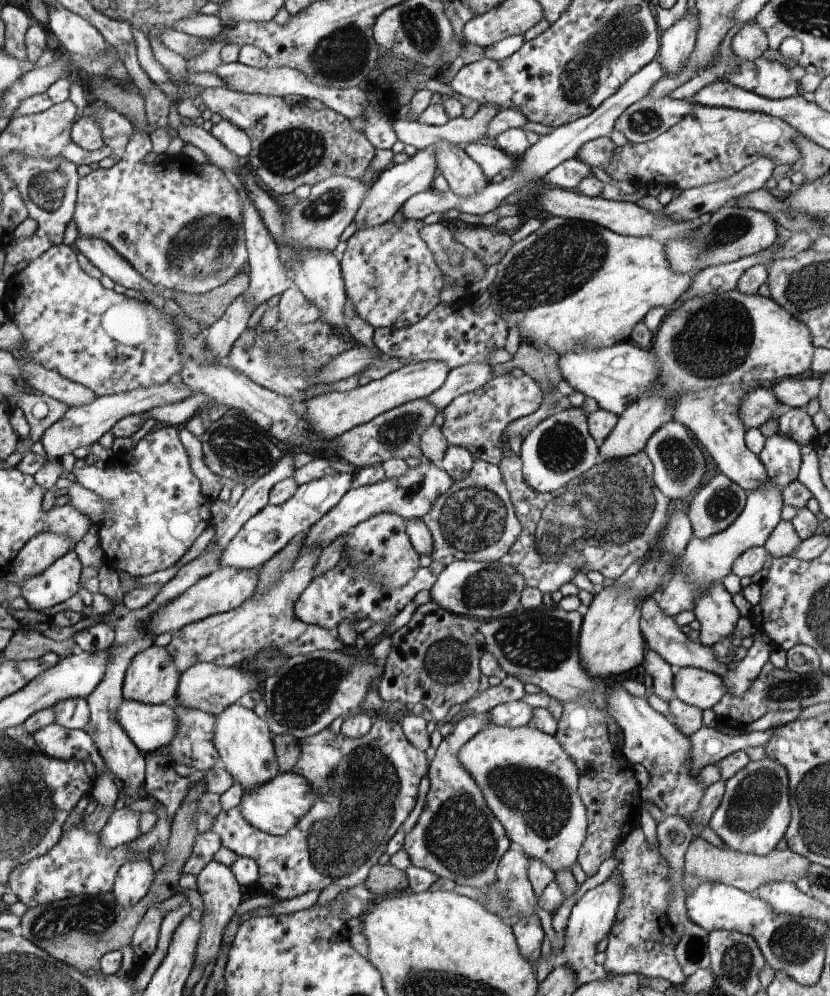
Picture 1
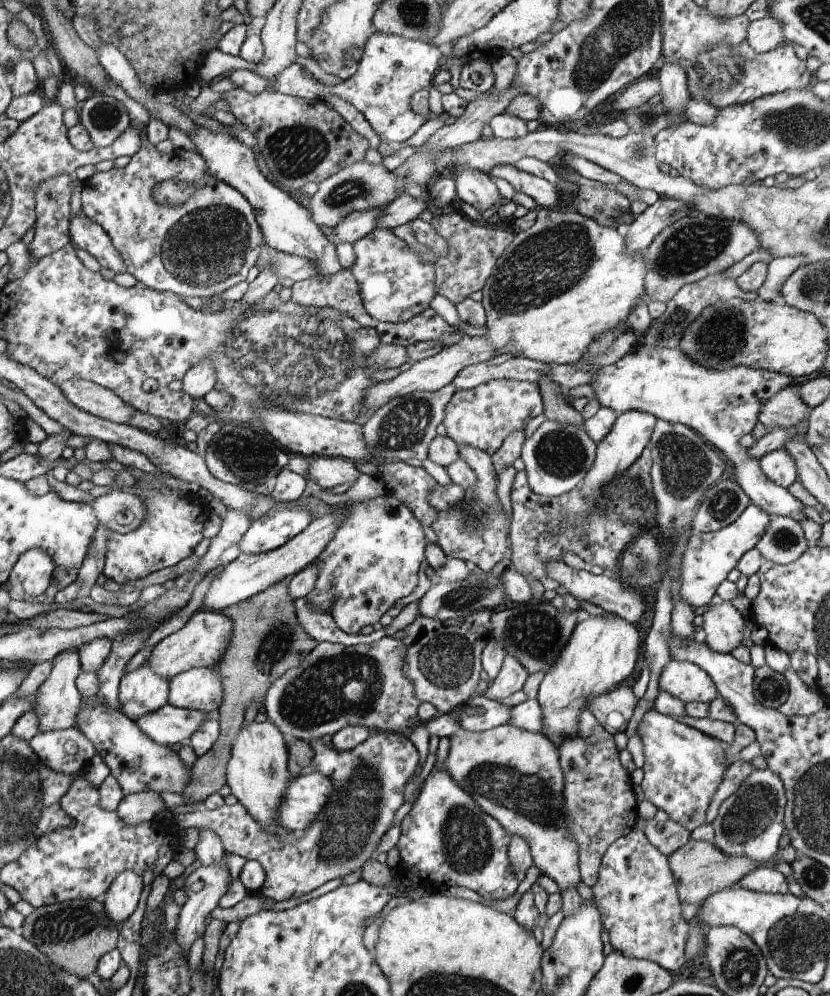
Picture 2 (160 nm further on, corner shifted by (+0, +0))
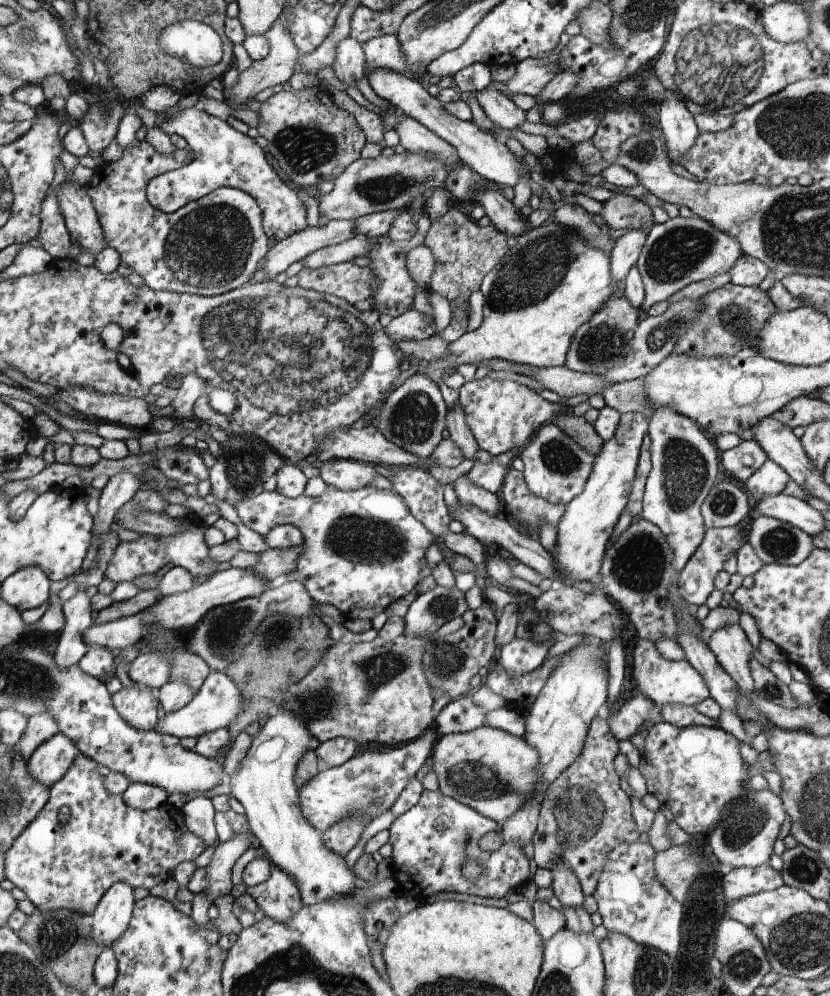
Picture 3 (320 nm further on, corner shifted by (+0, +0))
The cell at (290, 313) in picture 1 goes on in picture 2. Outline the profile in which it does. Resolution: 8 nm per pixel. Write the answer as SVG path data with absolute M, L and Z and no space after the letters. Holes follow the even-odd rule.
M340 269L333 275L315 277L295 282L291 299L305 307L332 307L342 311L363 327L375 328L379 323L364 308L359 284L351 269Z

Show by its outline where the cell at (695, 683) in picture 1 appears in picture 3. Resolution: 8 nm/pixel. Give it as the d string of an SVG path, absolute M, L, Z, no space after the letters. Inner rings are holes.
M638 640L634 648L634 678L640 693L658 707L666 704L680 704L696 707L710 697L708 684L704 676L695 670L686 660L672 662L659 655L651 641Z

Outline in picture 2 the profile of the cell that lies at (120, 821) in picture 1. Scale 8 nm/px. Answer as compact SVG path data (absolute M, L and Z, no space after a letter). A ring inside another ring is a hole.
M143 790L122 797L116 812L125 822L125 825L140 824L152 821L163 810L162 797L153 790Z

